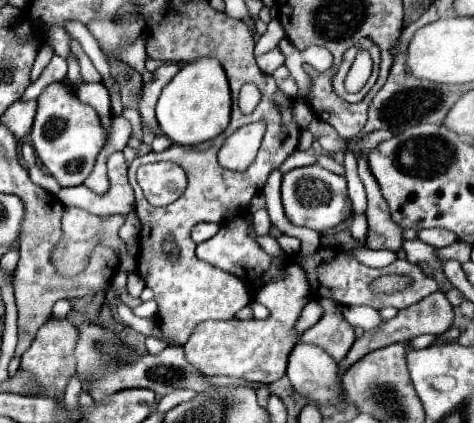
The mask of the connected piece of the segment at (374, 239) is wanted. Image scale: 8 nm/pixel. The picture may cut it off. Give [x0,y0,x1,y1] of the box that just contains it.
[359,154,403,250]

